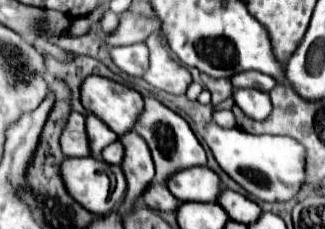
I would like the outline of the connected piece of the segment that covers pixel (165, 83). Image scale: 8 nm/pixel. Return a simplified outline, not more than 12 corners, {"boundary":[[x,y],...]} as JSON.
{"boundary":[[151,35],[151,65],[143,79],[165,93],[185,95],[187,67],[171,59],[163,37]]}

